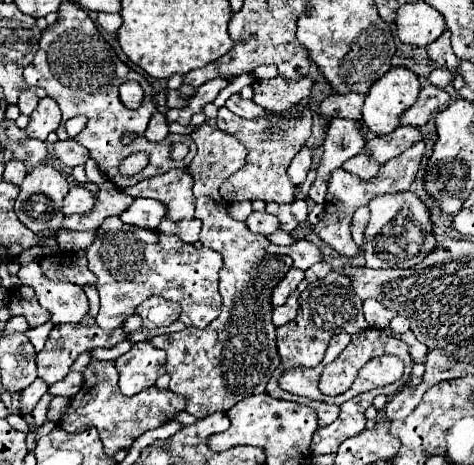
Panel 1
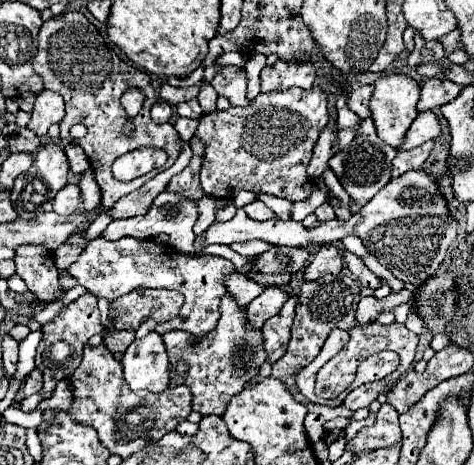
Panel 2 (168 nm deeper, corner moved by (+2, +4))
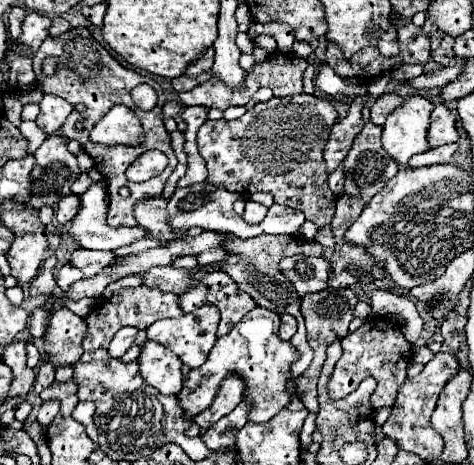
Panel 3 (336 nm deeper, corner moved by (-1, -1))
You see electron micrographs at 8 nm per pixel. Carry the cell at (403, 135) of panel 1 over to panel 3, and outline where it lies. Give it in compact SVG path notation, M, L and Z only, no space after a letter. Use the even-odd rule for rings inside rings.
M438 104L430 116L428 144L430 144L430 148L438 148L438 146L444 146L444 144L450 144L456 140L458 140L456 116L448 110L446 104Z

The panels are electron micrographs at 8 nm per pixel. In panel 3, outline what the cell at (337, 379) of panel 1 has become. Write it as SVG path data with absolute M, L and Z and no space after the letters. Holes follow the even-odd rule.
M370 318L356 332L342 338L342 350L344 350L344 354L336 362L334 372L328 380L328 396L332 400L346 398L350 392L354 392L358 388L362 378L374 376L378 380L378 388L370 398L372 410L378 410L384 406L392 408L398 388L406 380L406 368L412 362L412 354L414 354L414 346L404 338L400 326L386 318Z

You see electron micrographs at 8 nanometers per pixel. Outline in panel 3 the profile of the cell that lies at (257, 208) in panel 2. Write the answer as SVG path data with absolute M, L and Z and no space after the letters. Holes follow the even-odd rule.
M248 200L248 202L246 202L246 210L244 210L242 218L244 218L248 224L260 224L260 222L264 220L266 212L268 212L268 208L266 208L266 206L256 204L256 202Z

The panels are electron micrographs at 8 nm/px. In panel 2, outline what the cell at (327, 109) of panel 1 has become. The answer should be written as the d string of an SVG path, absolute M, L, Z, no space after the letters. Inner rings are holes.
M361 85L349 97L351 111L355 111L361 119L367 119L371 115L371 109L367 107L367 101L371 99L371 95L373 95L373 85Z

